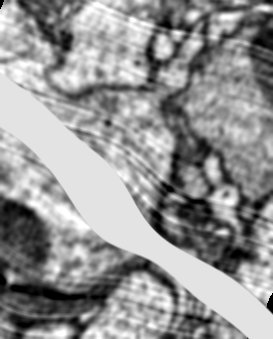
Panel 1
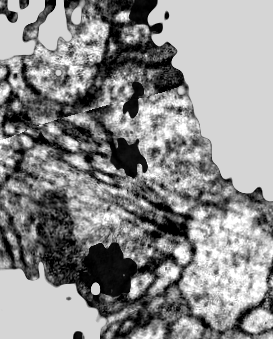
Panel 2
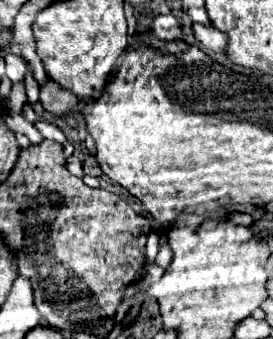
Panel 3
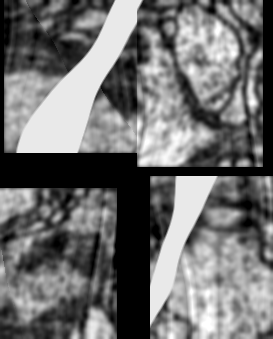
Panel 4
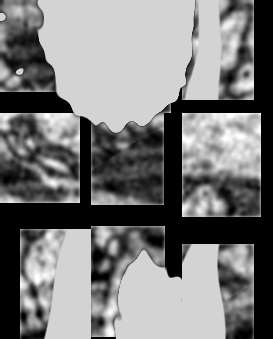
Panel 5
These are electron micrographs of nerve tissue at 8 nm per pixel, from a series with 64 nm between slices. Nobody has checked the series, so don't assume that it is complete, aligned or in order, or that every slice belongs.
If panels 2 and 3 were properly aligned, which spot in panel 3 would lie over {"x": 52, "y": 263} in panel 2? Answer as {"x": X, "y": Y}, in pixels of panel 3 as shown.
{"x": 34, "y": 269}

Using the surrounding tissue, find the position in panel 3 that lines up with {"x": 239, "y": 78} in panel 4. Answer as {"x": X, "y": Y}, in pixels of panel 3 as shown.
{"x": 39, "y": 56}

